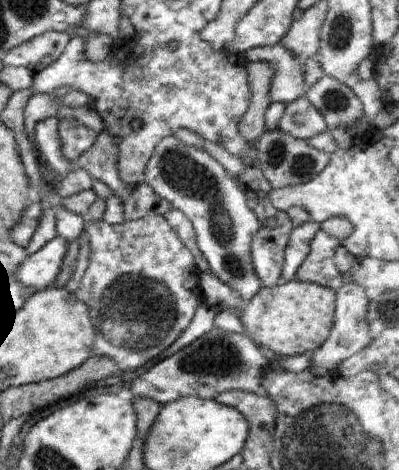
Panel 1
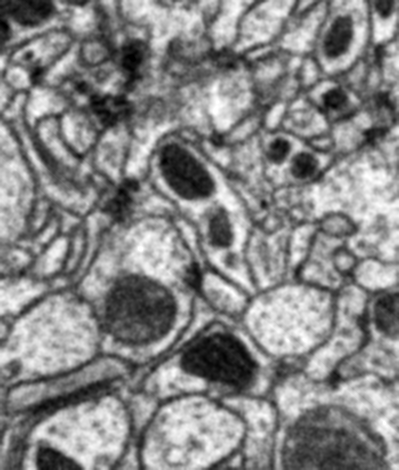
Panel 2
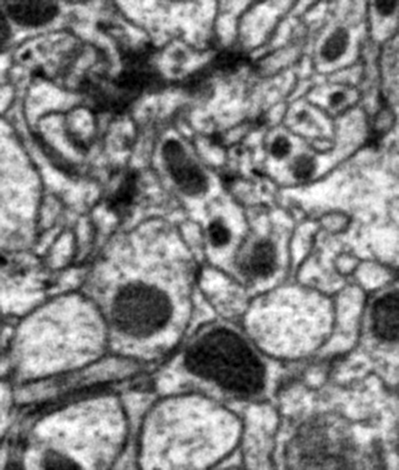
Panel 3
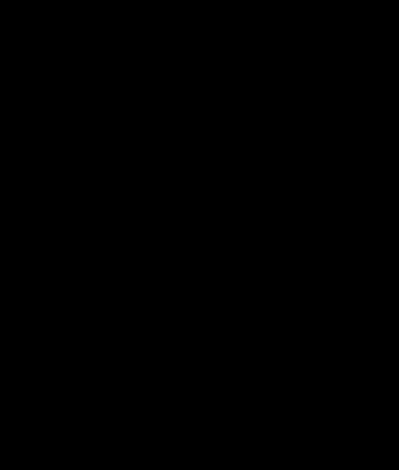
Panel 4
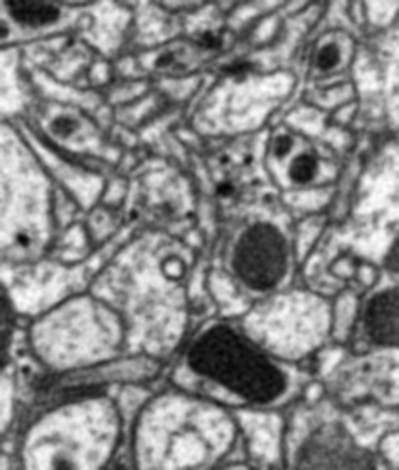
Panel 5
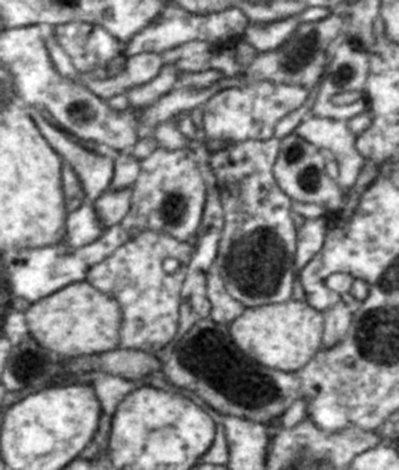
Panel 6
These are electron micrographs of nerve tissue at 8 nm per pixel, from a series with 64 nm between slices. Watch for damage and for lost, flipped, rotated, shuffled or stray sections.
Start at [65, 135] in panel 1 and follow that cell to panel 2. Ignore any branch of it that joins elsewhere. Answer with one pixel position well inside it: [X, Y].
[79, 133]

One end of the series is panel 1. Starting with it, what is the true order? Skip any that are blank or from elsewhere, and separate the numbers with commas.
1, 2, 3, 5, 6

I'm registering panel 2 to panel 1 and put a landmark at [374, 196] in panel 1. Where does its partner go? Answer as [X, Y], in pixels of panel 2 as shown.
[374, 196]

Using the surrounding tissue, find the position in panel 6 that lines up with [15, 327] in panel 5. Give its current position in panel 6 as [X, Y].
[7, 308]

